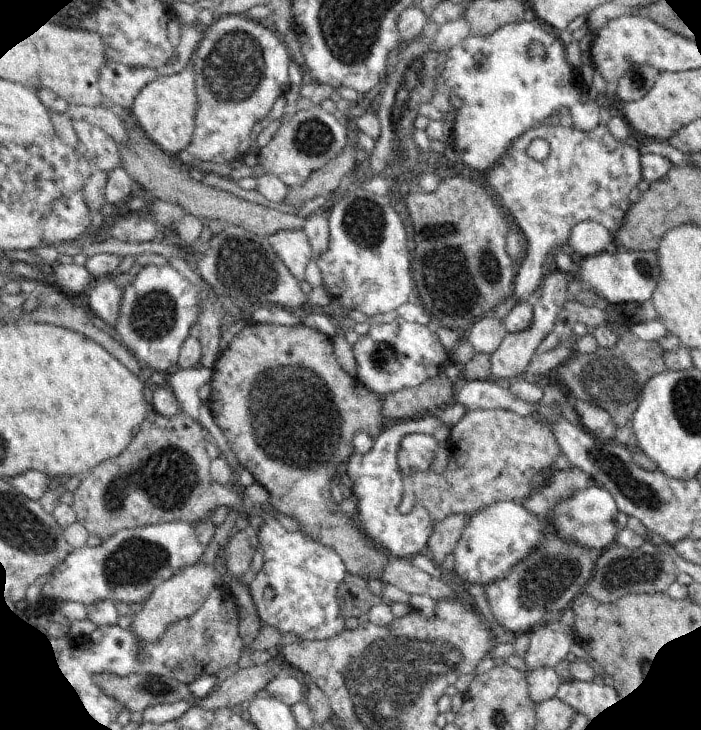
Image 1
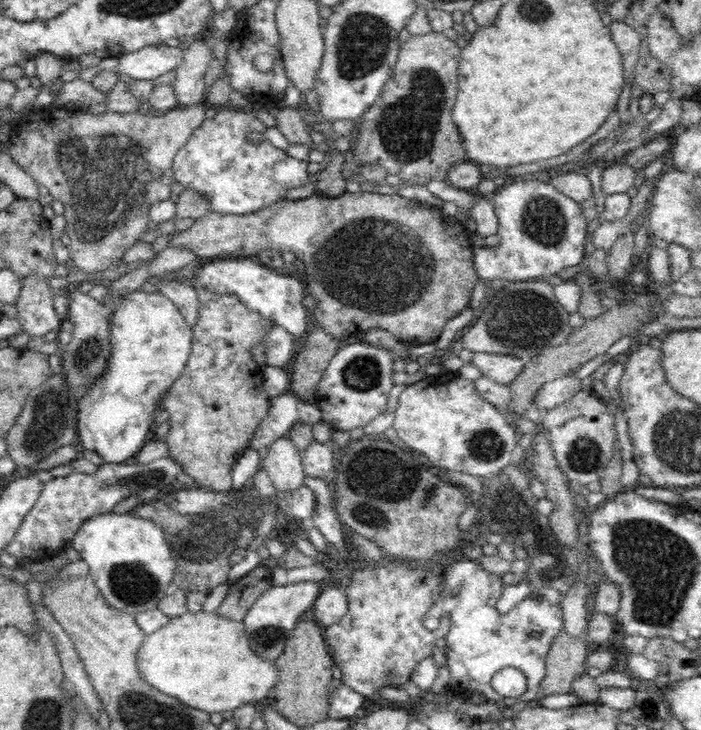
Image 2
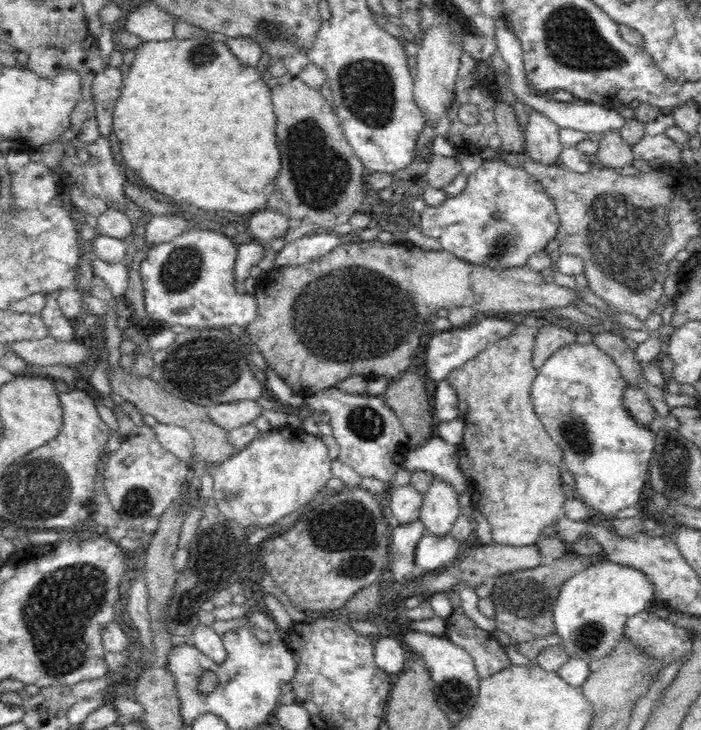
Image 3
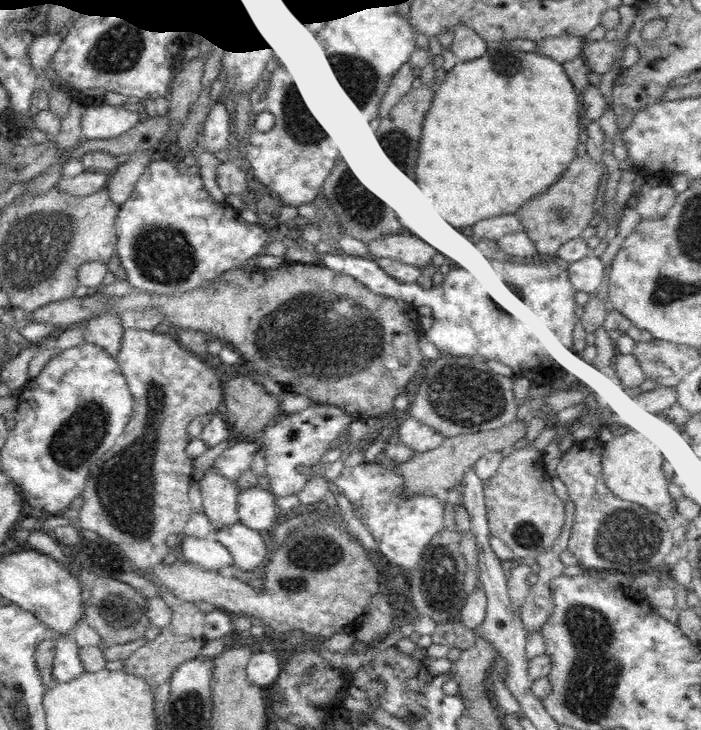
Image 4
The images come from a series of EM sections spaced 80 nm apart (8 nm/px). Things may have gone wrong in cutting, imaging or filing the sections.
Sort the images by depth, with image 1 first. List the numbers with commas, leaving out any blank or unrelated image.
1, 2, 3, 4

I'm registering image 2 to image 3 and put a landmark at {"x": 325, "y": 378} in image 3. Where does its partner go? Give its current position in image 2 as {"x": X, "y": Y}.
{"x": 401, "y": 329}

